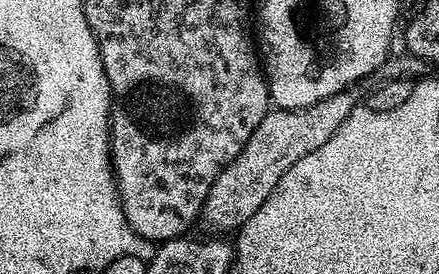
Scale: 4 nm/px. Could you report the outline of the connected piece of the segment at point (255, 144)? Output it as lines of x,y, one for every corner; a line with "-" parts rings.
352,90
339,92
309,108
269,110
262,118
262,122
258,122
254,134
250,134
250,138
244,149
238,154
238,158
230,161
218,174
218,178
214,178
214,186
210,186
210,194
206,194
206,202
200,211
199,223
205,224
212,231
209,233
212,234
228,234
224,232
230,231
229,233
231,233
233,230
239,230
258,210
258,206
262,206
262,202
266,202
266,198
270,198
274,186
278,186
282,174
286,174
286,170
290,170
290,166
294,166
294,162
306,158
306,154
318,150
318,146
326,146
326,142
330,142
334,130
338,130
338,126
342,126
342,122
346,122
349,114
358,107
358,100
356,100
354,92

